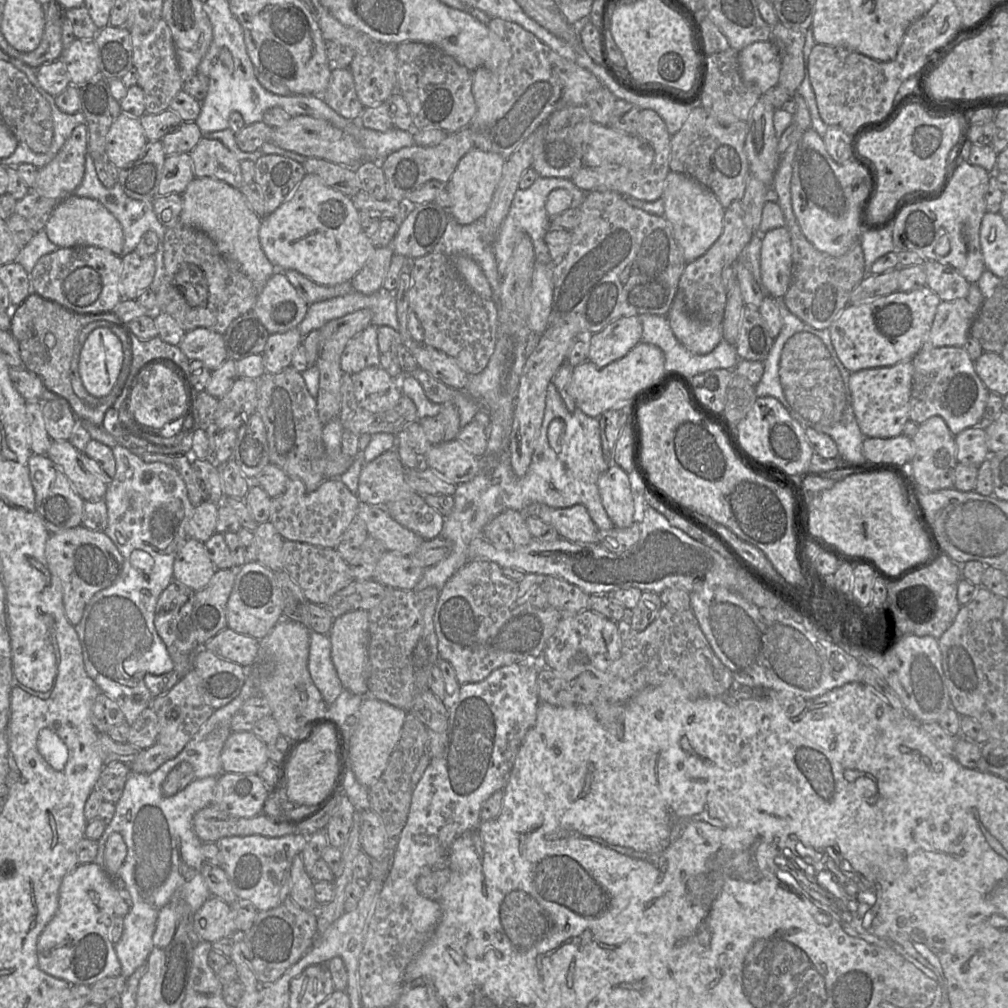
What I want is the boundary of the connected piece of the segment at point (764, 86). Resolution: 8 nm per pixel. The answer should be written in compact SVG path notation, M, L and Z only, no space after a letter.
M757 41L739 51L742 78L760 95L779 84L781 64L782 56L772 41Z

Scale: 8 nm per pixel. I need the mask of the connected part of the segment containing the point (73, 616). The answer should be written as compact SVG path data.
M83 525L50 534L45 545L45 558L50 571L60 582L64 612L73 626L80 622L93 595L110 587L123 567L122 555L105 532L93 531Z

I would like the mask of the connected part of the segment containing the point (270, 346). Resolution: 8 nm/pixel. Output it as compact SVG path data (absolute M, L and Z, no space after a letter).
M297 328L270 334L261 354L265 371L278 373L290 367L293 352L301 345L302 338Z

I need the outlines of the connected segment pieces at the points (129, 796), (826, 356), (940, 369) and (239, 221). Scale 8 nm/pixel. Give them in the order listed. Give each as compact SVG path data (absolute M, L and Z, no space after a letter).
M173 758L151 774L131 772L123 794L115 804L114 817L97 841L98 852L94 863L102 868L105 868L105 844L111 834L119 833L127 847L126 858L115 875L124 882L124 888L132 898L130 911L123 918L122 936L114 944L121 964L121 976L125 978L146 963L153 948L153 934L162 907L173 899L182 899L195 913L211 897L201 873L205 863L201 851L203 842L194 832L193 818L199 810L213 804L218 777L196 778L183 790L166 797L162 783L175 766Z
M806 332L791 335L781 351L778 374L785 399L790 406L790 414L805 428L811 425L831 425L840 420L846 404L844 383L827 347L819 337Z
M944 346L944 347L935 347L930 350L920 350L914 356L913 364L914 364L914 371L913 371L912 382L911 382L910 411L909 411L909 418L911 420L915 421L917 424L920 424L928 420L931 417L940 416L941 418L944 419L949 430L954 435L960 433L966 428L977 426L981 422L981 419L982 419L982 416L985 410L987 398L988 398L990 391L987 389L987 387L984 385L984 383L981 381L981 379L977 375L975 371L975 367L974 367L974 361L970 358L967 351L964 348Z
M194 178L181 194L183 207L179 222L206 233L226 260L244 273L260 291L278 270L265 255L259 241L262 218L248 205L238 188L209 178Z

